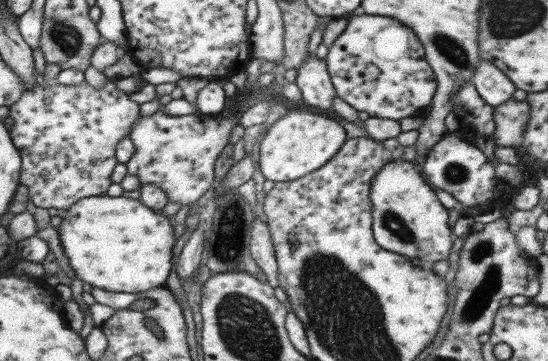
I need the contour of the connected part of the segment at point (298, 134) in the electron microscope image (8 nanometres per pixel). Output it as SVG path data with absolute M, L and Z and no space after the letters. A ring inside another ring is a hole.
M288 110L264 134L259 150L259 168L267 180L287 182L303 178L306 174L325 166L345 144L345 129L325 116L305 110Z

